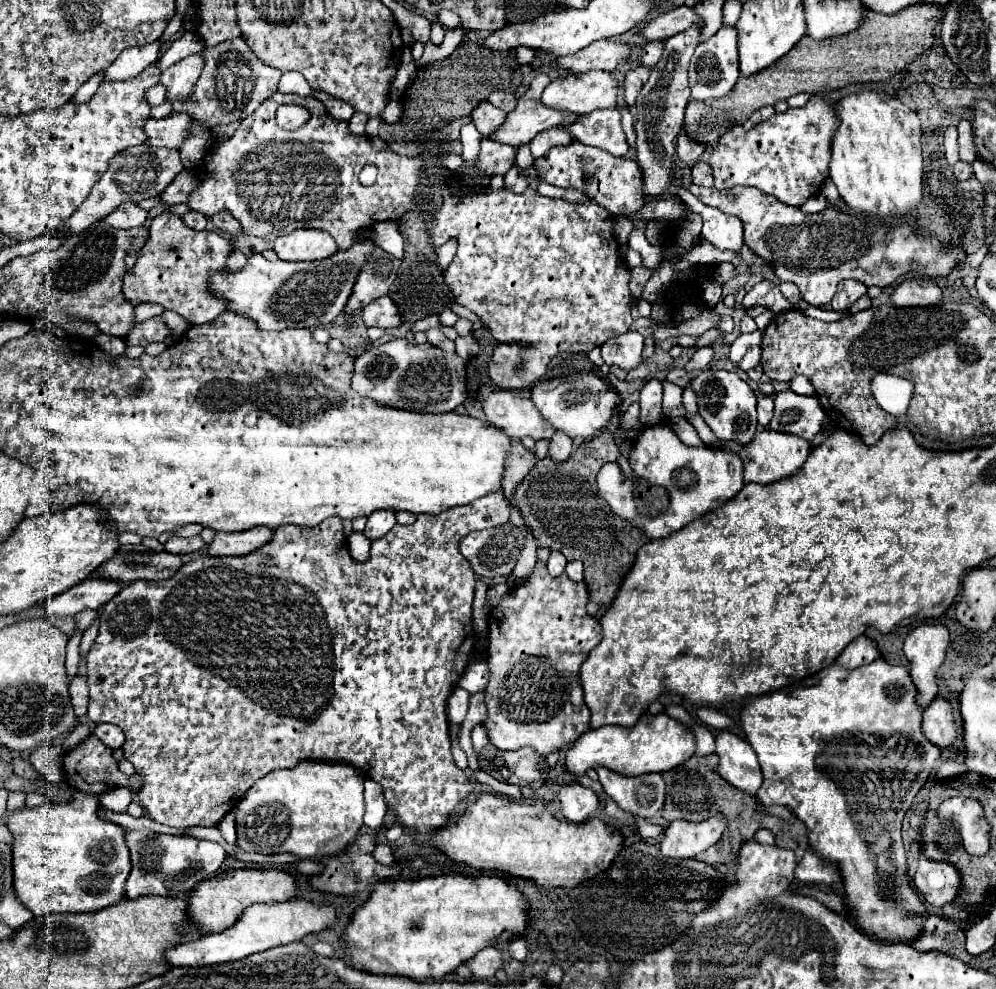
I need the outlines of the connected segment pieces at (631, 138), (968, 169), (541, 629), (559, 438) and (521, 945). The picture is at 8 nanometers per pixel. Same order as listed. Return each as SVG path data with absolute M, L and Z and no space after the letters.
M618 107L618 110L622 115L622 128L626 134L627 142L630 146L630 150L625 157L632 158L636 153L636 133L634 130L634 120L628 108Z
M958 161L958 163L954 165L954 177L956 177L958 181L970 179L972 175L974 175L974 171L972 171L972 165L970 165L970 163L966 163L966 161Z
M536 563L536 569L524 585L514 589L498 607L490 611L490 645L488 663L492 679L484 691L490 743L500 751L514 751L520 747L534 747L542 757L560 753L570 747L582 733L590 729L590 709L584 703L580 685L580 665L584 657L600 643L602 629L596 617L588 615L588 589L584 583L572 581L566 573L550 577L544 563Z
M556 431L554 439L550 443L550 451L548 453L550 453L552 459L556 455L558 461L564 461L572 453L572 437L568 437L564 431Z
M512 937L512 939L508 941L508 953L510 953L512 959L522 961L522 959L526 957L526 943L520 941L520 937Z

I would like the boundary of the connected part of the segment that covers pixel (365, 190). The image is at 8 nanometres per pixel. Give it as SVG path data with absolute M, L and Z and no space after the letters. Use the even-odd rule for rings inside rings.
M274 93L270 99L266 99L252 115L240 121L238 131L224 141L218 141L212 151L208 151L198 167L198 187L194 193L188 195L186 205L194 211L204 213L206 217L212 217L218 211L228 211L234 215L246 235L262 237L268 241L274 241L280 235L288 235L296 229L322 229L330 233L338 249L348 249L354 239L352 233L356 229L372 227L378 221L400 221L404 219L406 207L414 209L412 197L416 195L418 175L424 163L416 157L400 157L392 149L374 151L366 137L356 137L350 133L346 121L336 121L324 107L322 101L314 97L302 97L302 95L282 95ZM284 103L298 103L306 105L306 109L312 113L310 121L300 127L298 131L284 131L276 125L274 113ZM366 163L374 163L378 167L378 179L374 185L362 185L358 181L358 175Z

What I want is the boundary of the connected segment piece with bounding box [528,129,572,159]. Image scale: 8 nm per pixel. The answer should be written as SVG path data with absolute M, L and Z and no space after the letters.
M550 129L550 131L544 131L540 135L536 135L528 145L530 145L530 151L532 151L532 157L538 159L542 157L548 149L552 147L562 147L562 145L570 145L572 143L572 137L560 129Z

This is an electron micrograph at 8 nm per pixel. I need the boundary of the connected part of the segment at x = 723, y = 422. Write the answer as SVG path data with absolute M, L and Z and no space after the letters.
M702 371L698 377L690 381L690 387L698 395L698 409L706 425L716 433L722 441L750 443L756 433L756 393L750 385L730 371Z

